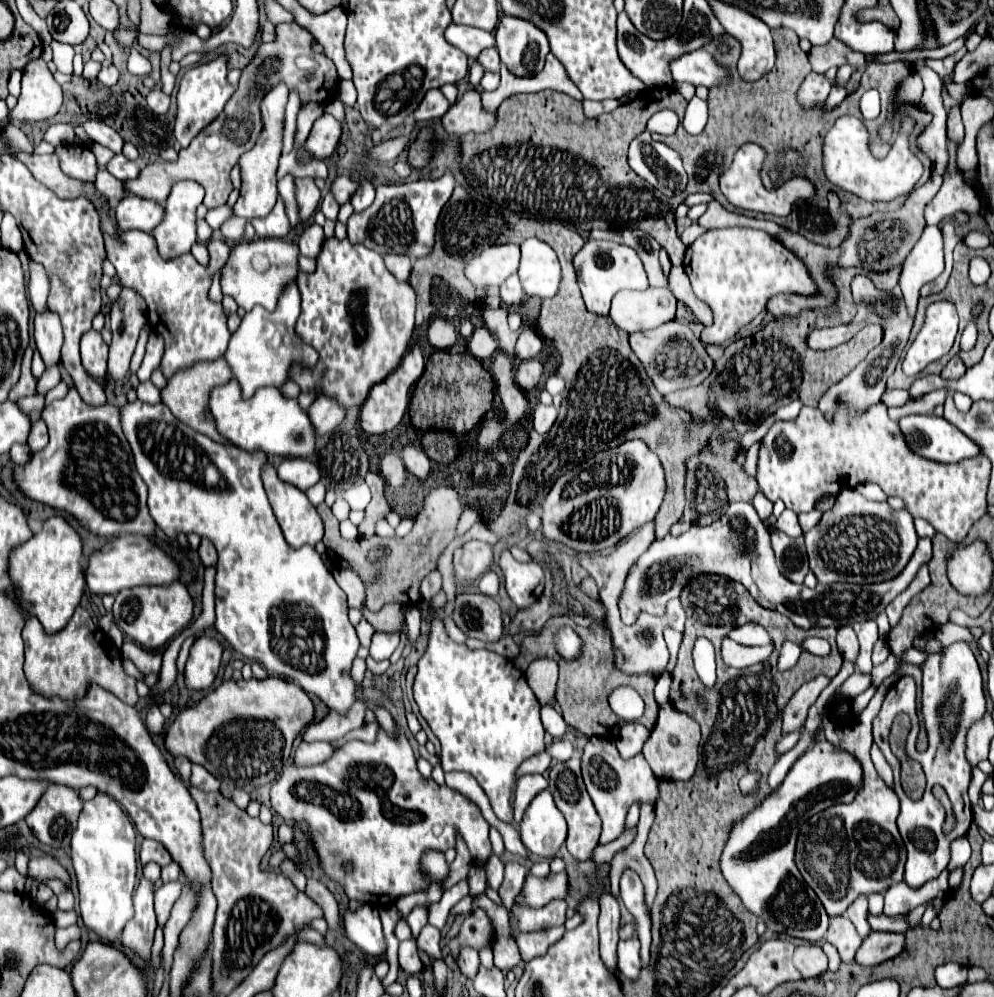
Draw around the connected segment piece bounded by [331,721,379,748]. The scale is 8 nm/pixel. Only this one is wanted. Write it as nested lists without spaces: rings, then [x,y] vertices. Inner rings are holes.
[[[376,721],[369,723],[362,728],[348,732],[342,739],[336,740],[336,744],[335,741],[332,741],[331,743],[336,748],[340,748],[341,746],[343,746],[346,742],[348,742],[348,739],[357,739],[373,743],[376,740],[378,727],[379,725]]]

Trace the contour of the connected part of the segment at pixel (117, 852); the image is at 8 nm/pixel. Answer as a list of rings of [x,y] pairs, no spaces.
[[[98,793],[94,799],[84,803],[84,809],[78,817],[78,827],[72,835],[70,857],[74,865],[74,873],[78,879],[80,893],[80,917],[88,929],[98,933],[104,943],[116,941],[124,923],[132,917],[132,895],[136,889],[136,829],[122,807],[108,795]]]

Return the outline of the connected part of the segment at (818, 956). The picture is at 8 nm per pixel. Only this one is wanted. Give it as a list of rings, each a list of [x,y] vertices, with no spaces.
[[[800,945],[794,951],[794,965],[802,973],[804,979],[820,977],[828,971],[828,957],[824,955],[822,947],[818,945]]]

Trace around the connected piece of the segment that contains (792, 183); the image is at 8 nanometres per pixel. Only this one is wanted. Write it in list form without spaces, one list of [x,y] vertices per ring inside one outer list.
[[[746,143],[746,145],[742,145],[738,149],[732,167],[726,173],[720,175],[720,189],[722,189],[722,193],[728,197],[728,201],[734,207],[748,209],[748,211],[760,211],[760,213],[772,213],[772,215],[782,215],[784,217],[784,215],[788,215],[788,211],[792,209],[792,203],[796,199],[800,199],[800,197],[802,199],[810,199],[812,197],[814,185],[808,179],[800,179],[800,177],[794,177],[794,179],[782,183],[774,191],[764,189],[764,185],[760,181],[760,165],[762,165],[762,161],[764,161],[762,147],[758,147],[754,143]]]

